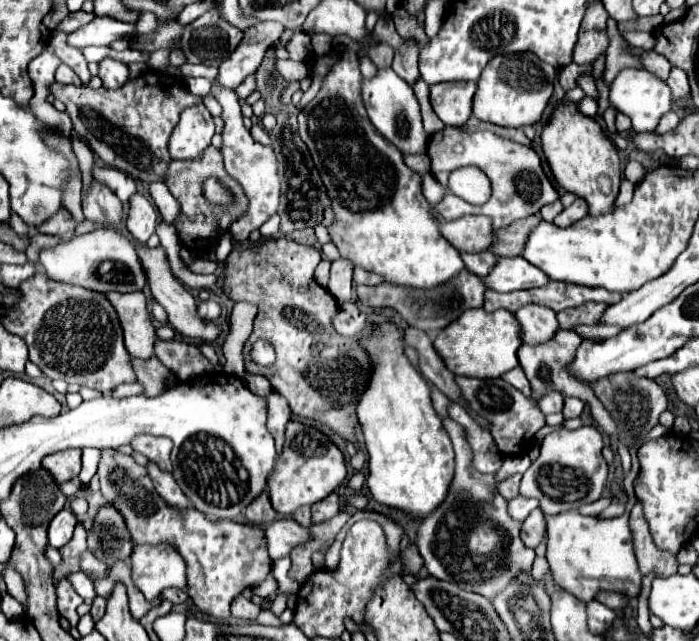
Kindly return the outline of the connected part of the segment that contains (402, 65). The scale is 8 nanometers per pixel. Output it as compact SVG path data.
M405 39L395 55L393 69L401 79L405 79L409 85L413 85L419 79L417 61L419 61L419 43L415 39Z

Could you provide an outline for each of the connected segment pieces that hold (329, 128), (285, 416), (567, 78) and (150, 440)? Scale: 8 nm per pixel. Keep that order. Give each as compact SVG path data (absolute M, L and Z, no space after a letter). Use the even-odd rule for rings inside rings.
M345 49L339 53L339 59L329 69L329 73L323 77L317 97L299 113L299 135L305 141L331 199L335 217L333 223L327 225L331 241L337 245L343 259L349 259L355 267L383 275L387 283L417 289L437 287L443 281L455 277L463 269L463 261L459 251L447 243L447 239L443 239L439 221L433 215L427 199L423 199L421 175L403 163L403 155L397 151L397 147L383 139L383 135L379 135L379 131L375 131L373 123L369 121L363 99L359 95L361 83L363 75L359 71L359 53Z
M271 391L267 395L267 409L269 409L267 429L275 437L277 453L281 453L281 449L283 449L283 437L285 437L285 425L291 419L291 411L289 411L289 405L283 399L283 395L279 395L277 391Z
M569 63L569 65L561 71L561 75L559 75L559 81L561 81L563 89L565 89L565 91L569 91L569 89L579 87L579 85L577 85L579 75L593 75L593 65L579 67L577 63Z
M139 435L139 439L131 441L131 447L139 453L143 453L147 459L155 461L163 471L171 471L171 461L169 461L169 453L171 453L171 439L165 437L153 437L153 435Z

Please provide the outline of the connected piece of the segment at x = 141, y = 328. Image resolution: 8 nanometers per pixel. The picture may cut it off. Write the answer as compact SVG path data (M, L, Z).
M107 293L107 299L117 309L123 333L125 347L137 359L151 359L155 355L153 347L157 341L155 327L149 319L145 295L143 293Z

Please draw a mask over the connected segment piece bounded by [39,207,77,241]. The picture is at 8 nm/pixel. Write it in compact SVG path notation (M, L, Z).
M61 207L59 209L59 215L47 219L47 223L41 223L39 231L41 233L49 233L49 235L61 235L65 241L73 237L73 229L75 229L75 219L71 219L71 213Z

